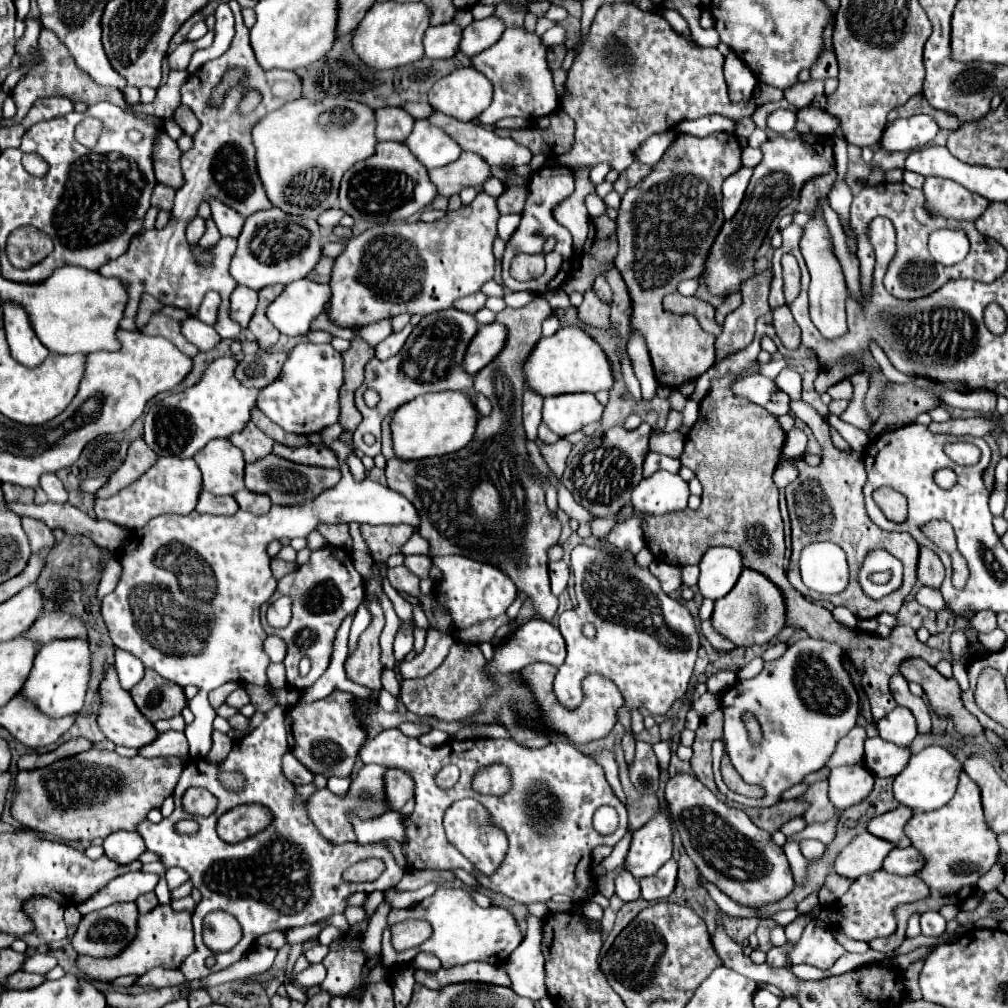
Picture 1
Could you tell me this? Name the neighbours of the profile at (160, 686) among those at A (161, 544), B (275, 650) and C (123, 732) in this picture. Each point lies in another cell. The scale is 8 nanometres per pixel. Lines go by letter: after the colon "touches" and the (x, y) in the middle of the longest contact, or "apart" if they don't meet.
A: touches (164, 678)
B: apart
C: touches (139, 710)

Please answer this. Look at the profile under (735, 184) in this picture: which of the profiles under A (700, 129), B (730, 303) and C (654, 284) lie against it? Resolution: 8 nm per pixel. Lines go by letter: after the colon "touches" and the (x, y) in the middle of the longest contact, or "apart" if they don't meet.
A: apart
B: apart
C: touches (722, 193)

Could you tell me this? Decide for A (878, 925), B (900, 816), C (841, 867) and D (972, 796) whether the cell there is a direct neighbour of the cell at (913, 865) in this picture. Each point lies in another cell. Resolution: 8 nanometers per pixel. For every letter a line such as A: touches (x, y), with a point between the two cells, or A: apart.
A: touches (897, 874)
B: touches (903, 847)
C: touches (886, 856)
D: touches (922, 856)

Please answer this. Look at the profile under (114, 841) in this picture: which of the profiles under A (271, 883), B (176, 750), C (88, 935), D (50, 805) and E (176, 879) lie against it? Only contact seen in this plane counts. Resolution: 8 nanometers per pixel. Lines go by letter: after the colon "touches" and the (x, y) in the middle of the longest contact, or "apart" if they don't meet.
A: touches (142, 838)
B: apart
C: apart
D: touches (117, 830)
E: apart

